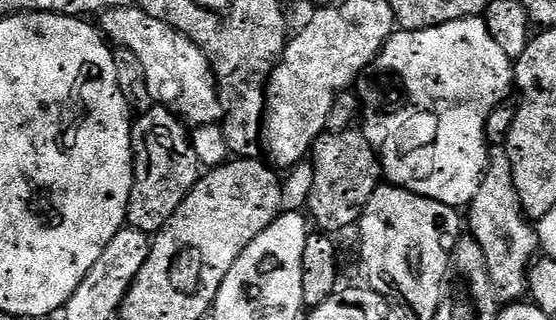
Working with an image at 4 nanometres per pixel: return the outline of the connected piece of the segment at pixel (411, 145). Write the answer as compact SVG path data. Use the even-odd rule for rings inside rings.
M474 16L457 22L445 22L441 26L430 28L429 30L417 30L416 32L396 31L388 38L387 45L380 50L379 55L375 57L374 64L383 64L383 68L399 68L399 72L403 72L403 76L407 76L407 85L403 87L402 91L411 95L409 119L406 122L401 122L401 126L399 126L399 130L403 130L403 154L384 154L381 157L386 179L398 186L398 188L416 192L425 198L436 200L450 208L466 209L473 202L473 198L477 198L477 192L479 188L483 187L483 179L487 175L489 163L489 155L487 156L487 151L489 151L487 123L489 122L489 114L493 114L495 109L506 101L503 99L506 98L507 91L512 91L513 61L505 54L505 50L501 50L501 46L497 46L497 42L493 42L493 34L489 34L486 19Z

